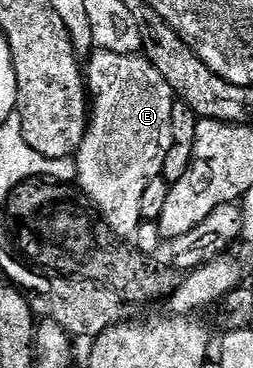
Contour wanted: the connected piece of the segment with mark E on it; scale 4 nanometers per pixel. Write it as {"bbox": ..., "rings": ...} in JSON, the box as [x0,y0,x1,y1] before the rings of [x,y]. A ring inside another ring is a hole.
{"bbox":[74,50,174,241],"rings":[[[97,50],[87,63],[86,87],[90,92],[90,118],[82,145],[74,156],[77,165],[75,182],[100,216],[111,225],[112,232],[119,239],[128,241],[135,236],[142,222],[142,193],[146,193],[146,185],[164,174],[166,153],[170,153],[172,140],[170,113],[174,96],[170,85],[166,85],[166,77],[162,77],[162,73],[158,73],[158,69],[154,69],[154,65],[150,65],[143,54],[123,55]]]}

